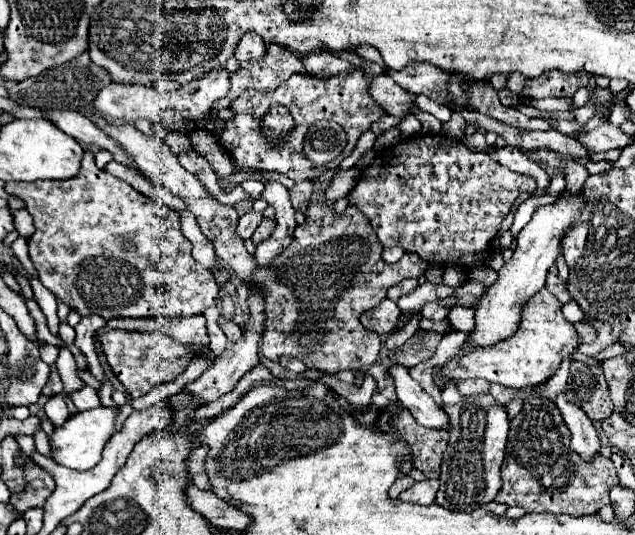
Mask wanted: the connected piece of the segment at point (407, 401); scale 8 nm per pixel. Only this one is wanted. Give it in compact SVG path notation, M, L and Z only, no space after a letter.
M391 366L389 372L395 380L399 402L415 416L415 420L421 426L445 428L449 432L451 428L449 414L435 404L435 400L421 388L417 380L409 376L409 370L405 366Z

